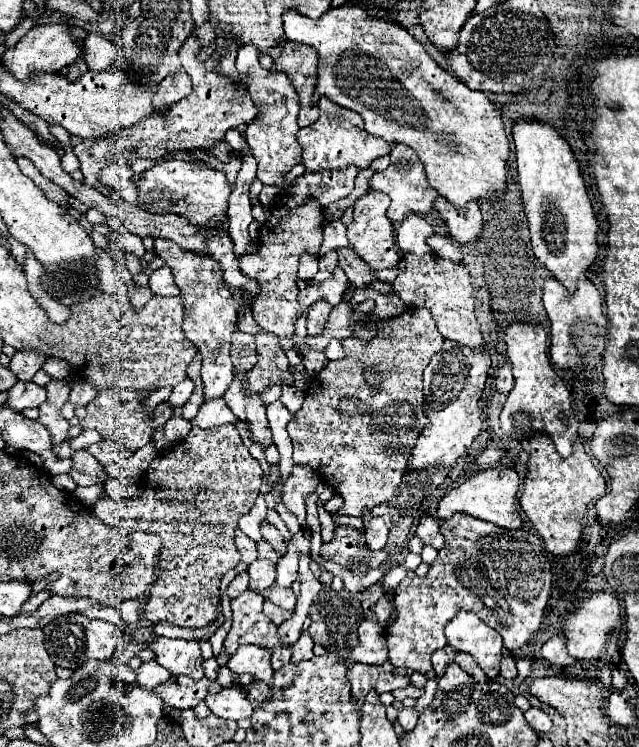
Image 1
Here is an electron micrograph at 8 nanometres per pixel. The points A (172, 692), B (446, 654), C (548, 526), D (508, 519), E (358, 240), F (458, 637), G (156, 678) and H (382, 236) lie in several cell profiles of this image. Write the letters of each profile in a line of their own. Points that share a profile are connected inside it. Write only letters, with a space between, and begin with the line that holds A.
A
B
C
D
E H
F
G

